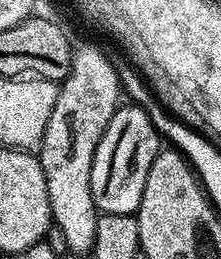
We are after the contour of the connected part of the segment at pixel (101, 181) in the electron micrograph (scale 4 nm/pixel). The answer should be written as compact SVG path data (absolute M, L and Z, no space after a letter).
M136 105L117 107L111 116L91 164L91 194L101 213L133 215L140 208L142 191L154 158L162 151L162 137L147 112Z

